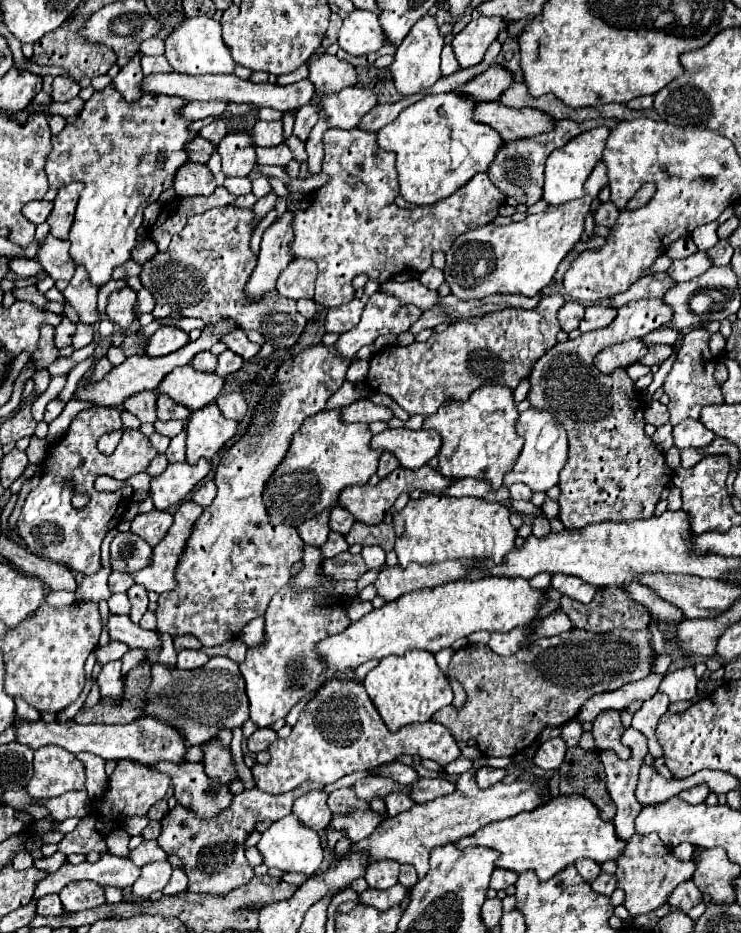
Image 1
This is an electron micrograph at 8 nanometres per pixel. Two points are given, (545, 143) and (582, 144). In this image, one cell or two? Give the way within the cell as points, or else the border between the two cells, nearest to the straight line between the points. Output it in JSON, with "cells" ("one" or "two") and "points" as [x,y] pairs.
{"cells":"two","points":[[542,199],[545,182],[544,172],[549,155],[553,151],[561,149],[568,142],[571,142],[571,139],[585,131],[603,125],[610,128]]}

